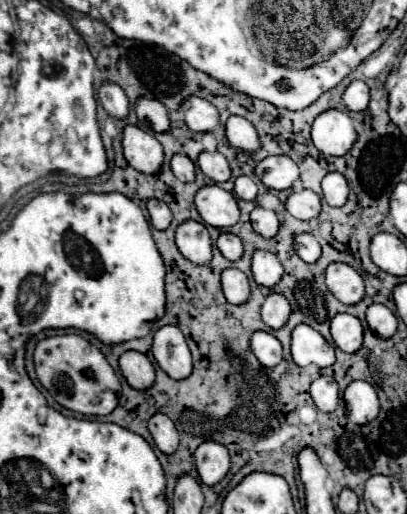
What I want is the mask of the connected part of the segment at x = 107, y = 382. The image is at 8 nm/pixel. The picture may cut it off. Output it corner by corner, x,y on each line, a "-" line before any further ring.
53,335
45,337
35,345
33,353
35,373
41,385
51,393
51,397
65,409
83,415
107,415
111,413
121,395
121,383
113,367
107,363
105,355
81,335

